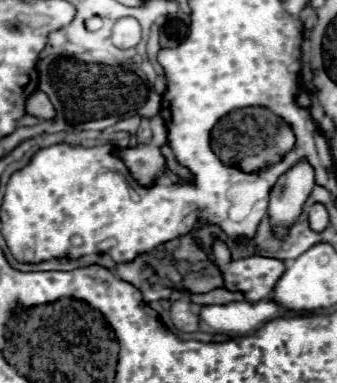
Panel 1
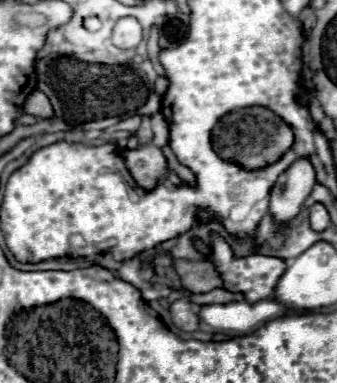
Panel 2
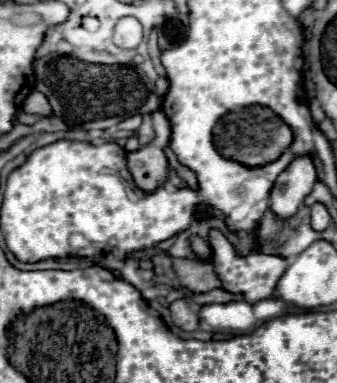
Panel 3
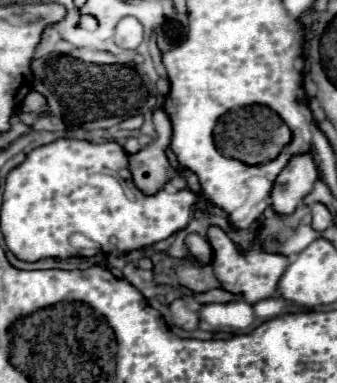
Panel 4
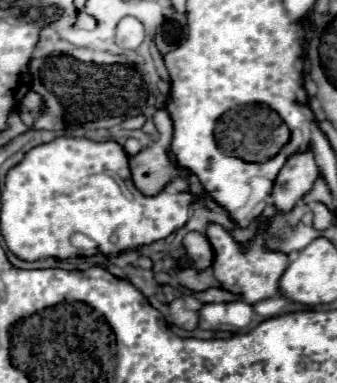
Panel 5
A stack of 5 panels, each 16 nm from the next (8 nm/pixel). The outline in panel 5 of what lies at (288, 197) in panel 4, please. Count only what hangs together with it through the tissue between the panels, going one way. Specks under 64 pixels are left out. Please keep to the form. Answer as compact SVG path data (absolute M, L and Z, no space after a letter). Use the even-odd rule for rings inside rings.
M302 152L300 156L292 156L292 160L288 160L288 164L280 170L280 176L276 178L274 188L272 188L272 202L274 202L276 210L292 212L294 206L312 190L312 184L316 182L318 176L320 176L320 170L314 160L314 152Z

